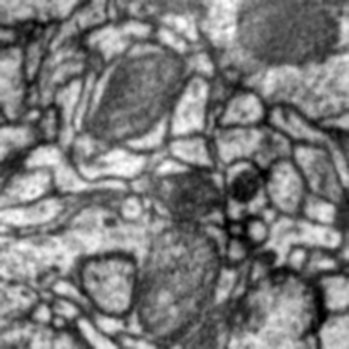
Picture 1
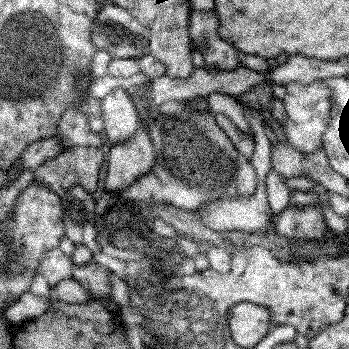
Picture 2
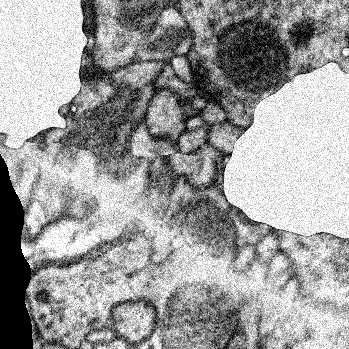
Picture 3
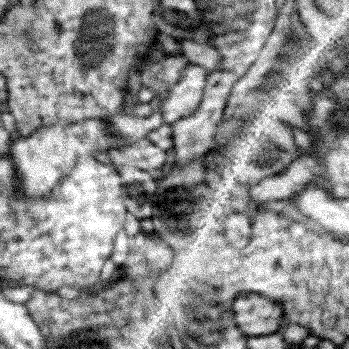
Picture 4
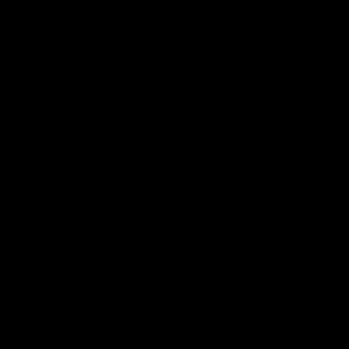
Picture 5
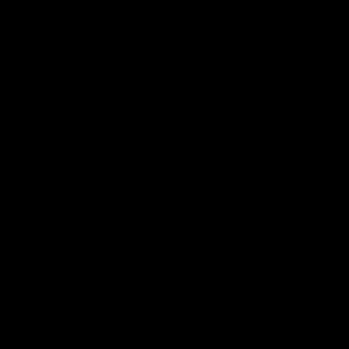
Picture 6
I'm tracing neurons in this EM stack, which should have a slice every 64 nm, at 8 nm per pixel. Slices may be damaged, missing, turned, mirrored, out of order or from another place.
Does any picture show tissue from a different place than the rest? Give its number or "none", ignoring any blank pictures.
none

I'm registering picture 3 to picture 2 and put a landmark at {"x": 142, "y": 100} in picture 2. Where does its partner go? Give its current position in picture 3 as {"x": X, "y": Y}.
{"x": 143, "y": 113}

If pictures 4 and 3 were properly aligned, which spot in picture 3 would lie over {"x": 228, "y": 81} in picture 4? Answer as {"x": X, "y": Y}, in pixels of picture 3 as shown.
{"x": 126, "y": 95}

